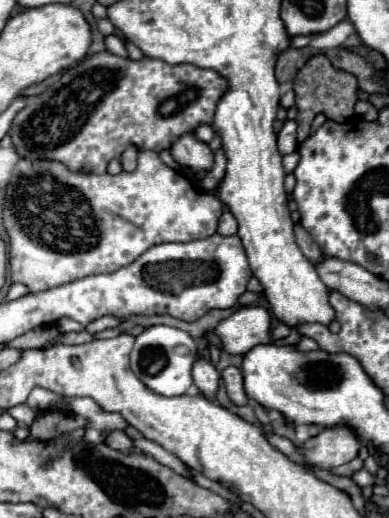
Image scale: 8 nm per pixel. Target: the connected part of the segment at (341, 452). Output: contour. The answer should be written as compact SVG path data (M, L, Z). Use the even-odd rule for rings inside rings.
M351 426L323 428L321 434L309 438L301 452L303 456L319 468L341 466L357 456L361 440Z

